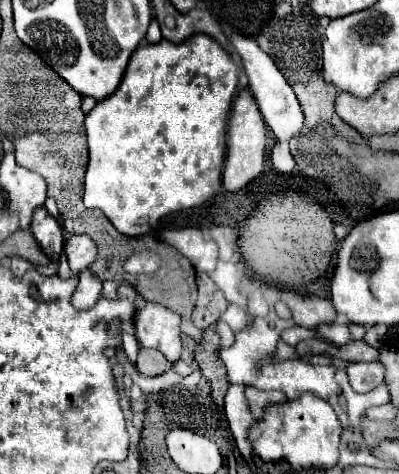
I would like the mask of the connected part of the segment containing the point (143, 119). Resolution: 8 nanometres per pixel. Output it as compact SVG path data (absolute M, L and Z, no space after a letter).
M194 34L188 40L174 44L170 40L160 40L158 44L142 44L134 50L130 64L126 68L126 74L122 78L122 84L118 90L106 98L104 102L98 102L96 108L86 116L86 136L88 136L88 168L84 178L84 206L86 208L98 208L104 212L104 216L126 236L144 236L152 234L166 214L190 210L200 204L204 204L208 198L212 198L222 188L222 168L224 168L224 156L226 156L226 122L230 114L230 106L236 96L236 84L238 84L238 66L234 64L232 56L212 38L204 34Z

